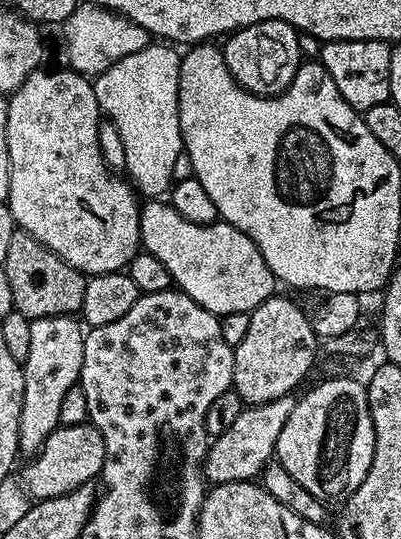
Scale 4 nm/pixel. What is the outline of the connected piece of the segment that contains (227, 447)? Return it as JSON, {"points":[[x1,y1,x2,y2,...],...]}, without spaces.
{"points":[[293,394,279,396,267,404,245,406,235,424,227,432,216,435,209,443,209,451,203,463,203,477,209,484,227,484,228,482,252,482,260,475,265,466,274,461,277,452,279,432,287,424,287,416,295,408,297,398]]}

